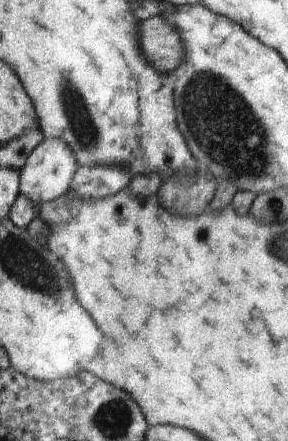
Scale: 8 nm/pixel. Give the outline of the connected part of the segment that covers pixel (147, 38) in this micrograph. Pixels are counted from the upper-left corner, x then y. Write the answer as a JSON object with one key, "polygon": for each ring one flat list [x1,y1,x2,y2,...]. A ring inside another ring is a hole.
{"polygon":[[163,16,140,20,137,25,137,36,142,55,160,73,176,69,185,58,184,43,180,33]]}

